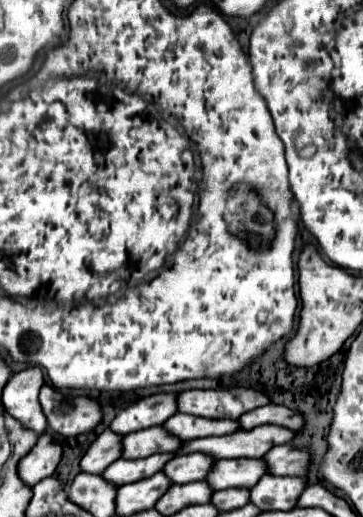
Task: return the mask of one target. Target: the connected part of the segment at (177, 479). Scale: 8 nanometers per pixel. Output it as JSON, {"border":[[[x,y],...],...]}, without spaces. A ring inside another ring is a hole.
{"border":[[[188,454],[186,458],[172,458],[170,462],[166,462],[162,472],[172,484],[190,484],[206,478],[210,462],[214,462],[214,458],[202,458],[202,454]]]}

